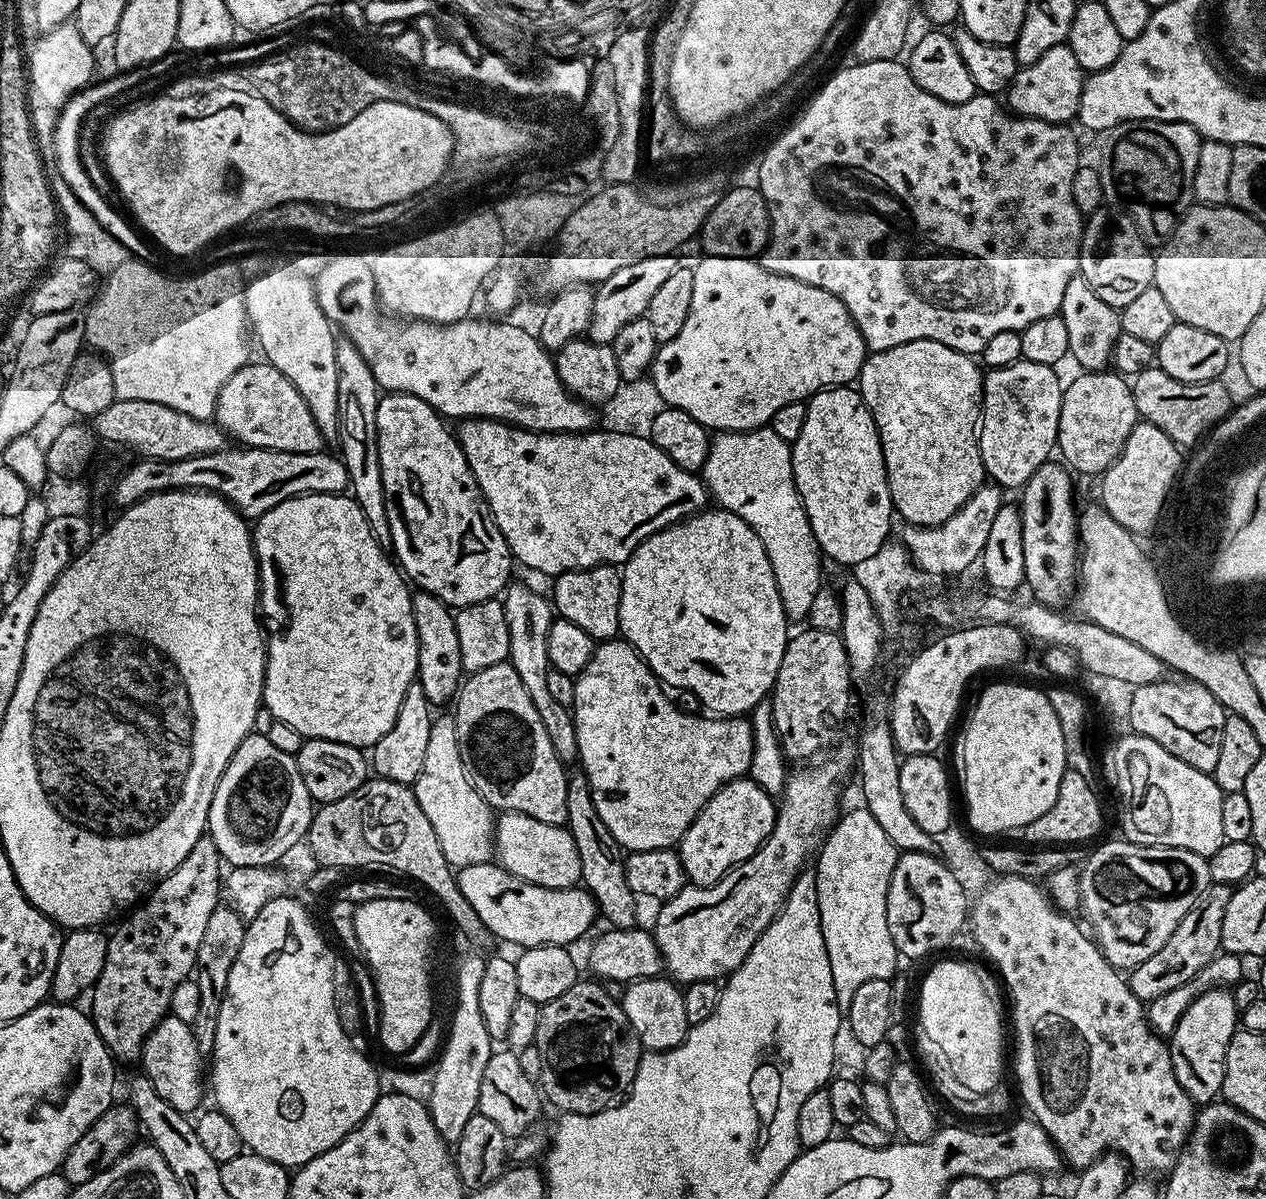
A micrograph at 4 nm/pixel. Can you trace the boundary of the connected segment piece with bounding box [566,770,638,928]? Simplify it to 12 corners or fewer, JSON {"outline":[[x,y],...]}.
{"outline":[[573,771],[566,825],[583,887],[613,928],[637,923],[625,853]]}

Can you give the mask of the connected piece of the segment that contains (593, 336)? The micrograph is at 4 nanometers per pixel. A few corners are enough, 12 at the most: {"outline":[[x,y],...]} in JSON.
{"outline":[[675,255],[610,272],[592,298],[587,339],[611,344],[674,274]]}

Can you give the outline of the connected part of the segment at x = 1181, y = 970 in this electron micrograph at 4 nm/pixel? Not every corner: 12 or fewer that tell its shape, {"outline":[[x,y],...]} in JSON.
{"outline":[[1209,884],[1166,946],[1131,969],[1145,1002],[1194,978],[1221,951],[1232,888]]}

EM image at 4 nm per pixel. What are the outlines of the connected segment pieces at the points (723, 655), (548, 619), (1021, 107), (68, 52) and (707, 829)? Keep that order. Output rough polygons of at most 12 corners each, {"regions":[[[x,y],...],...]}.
{"regions":[[[712,506],[622,565],[619,635],[717,716],[790,639],[762,538]],[[503,593],[508,660],[565,766],[577,763],[569,705],[550,694],[547,595]],[[1067,42],[1017,67],[1015,115],[1068,124],[1086,73]],[[75,23],[26,56],[31,119],[49,123],[93,83],[93,45]],[[749,778],[702,806],[678,845],[713,884],[770,838],[777,801]]]}

